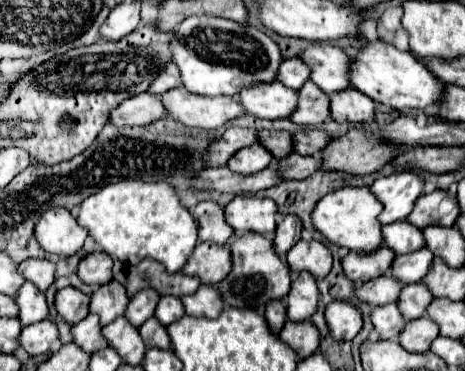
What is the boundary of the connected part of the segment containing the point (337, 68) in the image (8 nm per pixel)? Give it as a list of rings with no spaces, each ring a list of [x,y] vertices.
[[[310,43],[298,57],[310,67],[310,81],[318,85],[326,95],[350,87],[350,57],[340,47],[332,47],[326,43]]]

